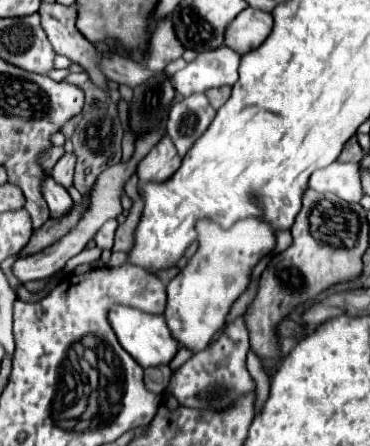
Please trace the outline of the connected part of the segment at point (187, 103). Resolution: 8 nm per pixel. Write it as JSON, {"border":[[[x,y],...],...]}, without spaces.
{"border":[[[195,93],[173,105],[167,119],[167,135],[181,157],[185,157],[193,143],[207,131],[213,117],[215,109],[203,93]]]}

